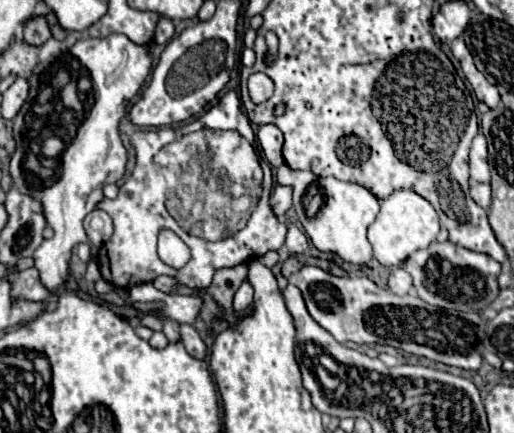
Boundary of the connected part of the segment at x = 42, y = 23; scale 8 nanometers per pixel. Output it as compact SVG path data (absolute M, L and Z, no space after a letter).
M32 16L30 22L24 24L24 42L42 46L50 38L50 28L44 16Z

